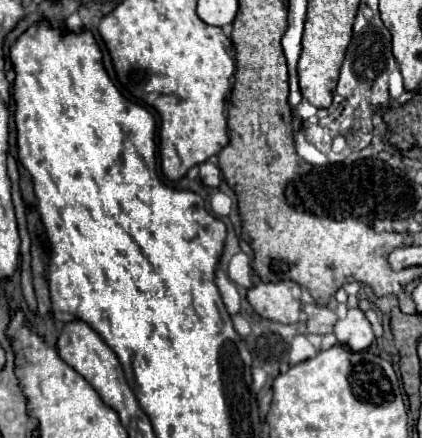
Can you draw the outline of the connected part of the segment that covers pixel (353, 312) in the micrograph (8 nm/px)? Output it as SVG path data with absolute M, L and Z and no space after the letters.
M350 308L346 316L340 318L334 326L334 334L340 344L348 346L350 350L366 350L374 340L372 326L360 308Z

